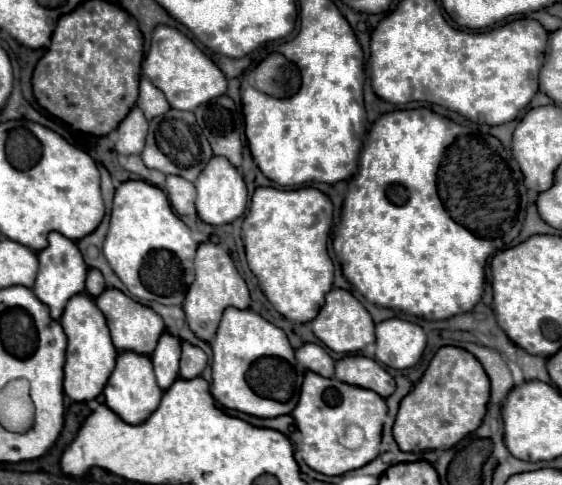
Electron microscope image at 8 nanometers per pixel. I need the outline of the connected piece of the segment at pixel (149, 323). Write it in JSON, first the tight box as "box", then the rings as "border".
{"box":[96,288,164,356],"border":[[[106,288],[102,292],[102,298],[96,298],[96,306],[106,316],[106,322],[108,322],[110,334],[112,334],[112,342],[118,352],[136,352],[136,354],[144,354],[144,356],[150,356],[154,352],[158,338],[164,332],[164,322],[154,310],[134,302],[130,296],[122,294],[120,290],[114,290],[114,288]]]}

